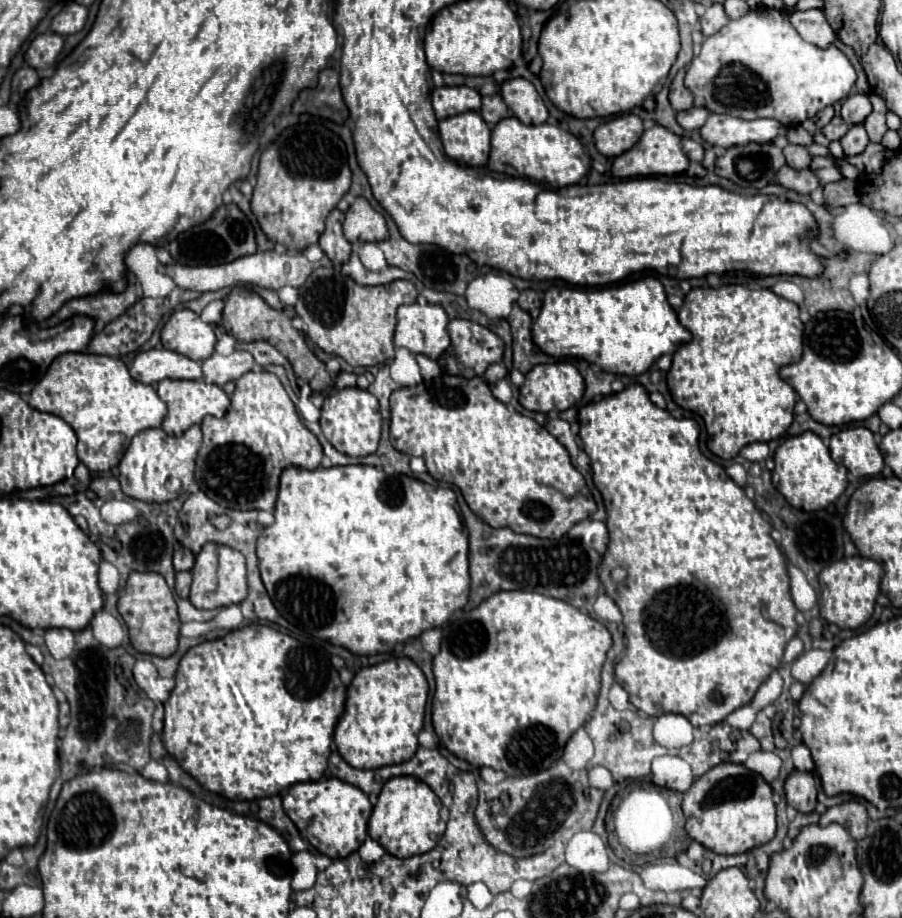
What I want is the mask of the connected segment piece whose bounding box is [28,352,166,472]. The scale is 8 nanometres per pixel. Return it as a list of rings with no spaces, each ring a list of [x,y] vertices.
[[[90,352],[58,356],[50,364],[46,376],[30,392],[28,404],[40,412],[50,412],[50,414],[60,416],[74,428],[74,432],[78,436],[78,458],[92,472],[106,472],[106,470],[118,466],[132,436],[146,428],[158,428],[166,416],[166,404],[158,398],[154,386],[132,380],[126,364],[120,358],[98,356],[98,354],[90,354]]]

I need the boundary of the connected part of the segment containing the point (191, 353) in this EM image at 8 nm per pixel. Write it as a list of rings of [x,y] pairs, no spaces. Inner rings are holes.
[[[188,308],[176,310],[164,324],[160,336],[166,350],[178,352],[194,362],[206,360],[216,346],[214,328]]]

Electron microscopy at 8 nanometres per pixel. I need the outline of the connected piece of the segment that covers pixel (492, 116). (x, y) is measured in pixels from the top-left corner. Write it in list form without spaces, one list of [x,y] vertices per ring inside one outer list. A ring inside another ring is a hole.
[[[500,94],[484,96],[484,98],[482,98],[480,114],[482,114],[482,118],[484,118],[490,126],[494,126],[494,124],[500,122],[502,118],[508,118],[508,116],[510,116],[510,112],[506,110],[506,104],[502,102],[502,96],[500,96]]]

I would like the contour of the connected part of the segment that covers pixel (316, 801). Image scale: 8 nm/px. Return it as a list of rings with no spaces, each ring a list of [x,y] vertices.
[[[338,778],[294,784],[282,796],[282,806],[300,830],[302,838],[312,844],[320,854],[326,854],[330,858],[346,858],[348,854],[356,852],[368,836],[366,824],[372,812],[368,796],[356,786],[350,786]]]

